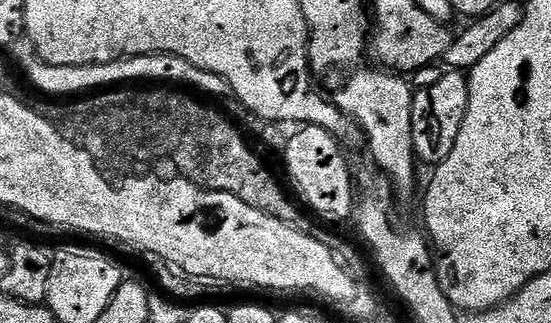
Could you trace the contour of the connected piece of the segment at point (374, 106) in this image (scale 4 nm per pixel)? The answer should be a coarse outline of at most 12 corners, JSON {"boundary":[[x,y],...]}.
{"boundary":[[358,70],[334,105],[368,136],[375,168],[404,202],[417,192],[414,89]]}

